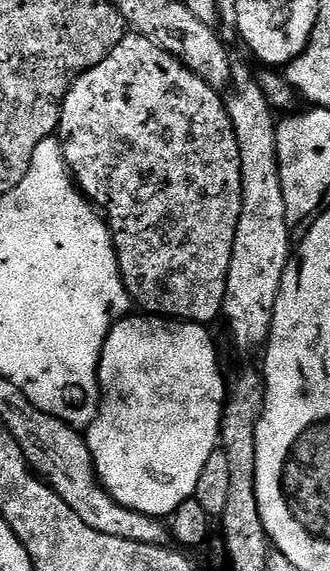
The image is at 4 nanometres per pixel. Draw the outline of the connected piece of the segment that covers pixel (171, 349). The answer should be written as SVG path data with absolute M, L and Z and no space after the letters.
M130 313L114 323L113 328L109 331L109 336L105 339L101 350L101 360L97 366L97 382L103 398L100 400L97 416L93 418L92 423L84 432L85 444L89 446L93 467L97 470L101 486L109 492L111 498L119 501L119 505L123 505L127 509L154 517L172 515L175 509L179 509L179 505L183 505L183 501L196 496L199 476L203 473L203 465L207 465L207 457L211 457L211 453L218 450L221 437L221 413L227 398L227 379L226 376L221 376L221 363L217 360L217 347L213 344L209 331L208 326L200 323L166 319L160 315L148 313Z

